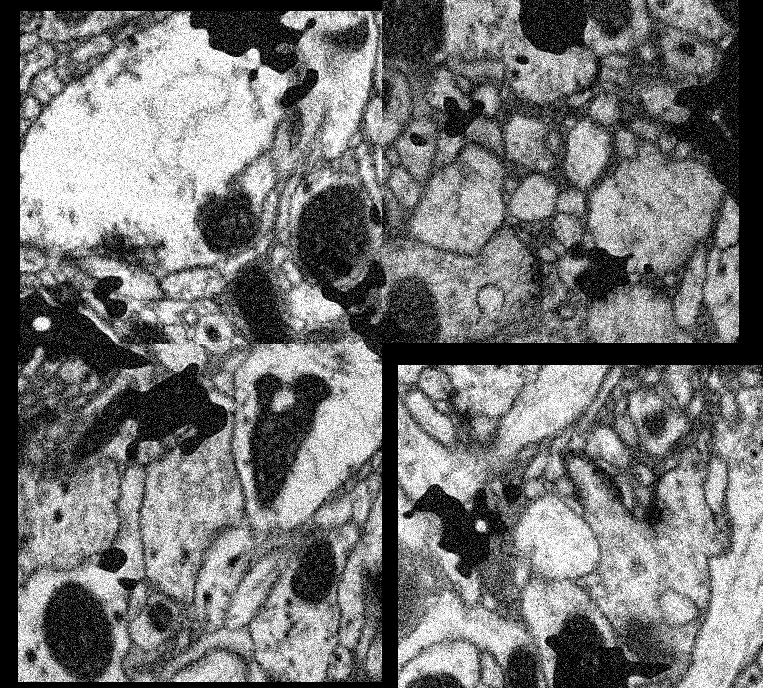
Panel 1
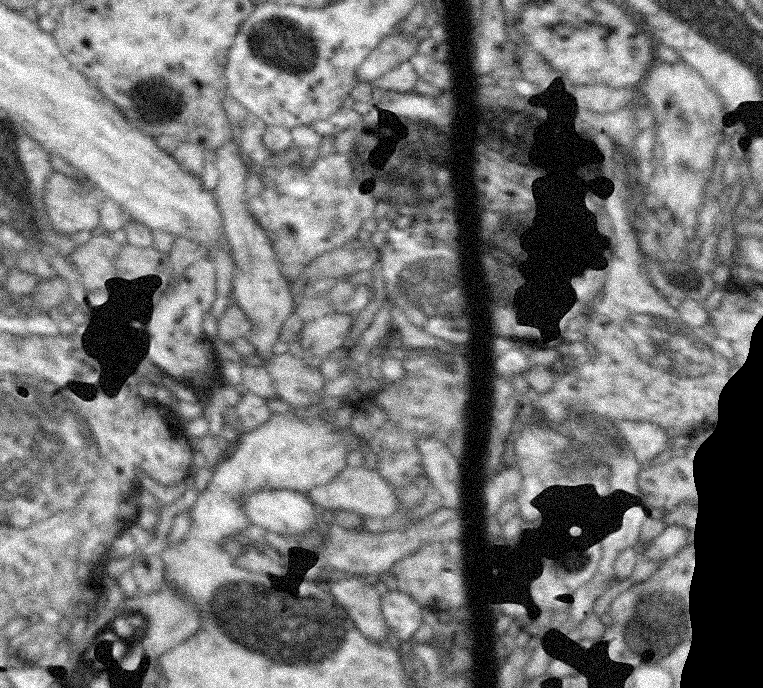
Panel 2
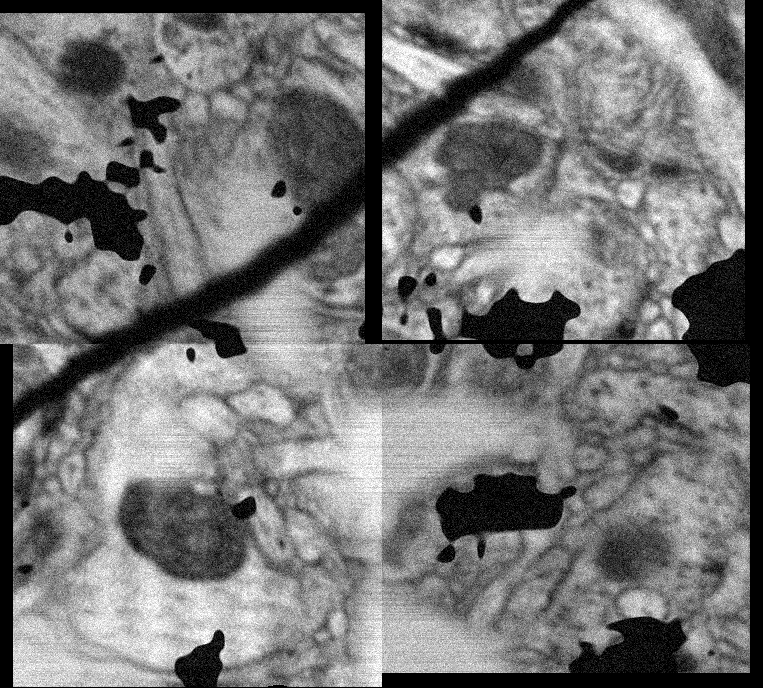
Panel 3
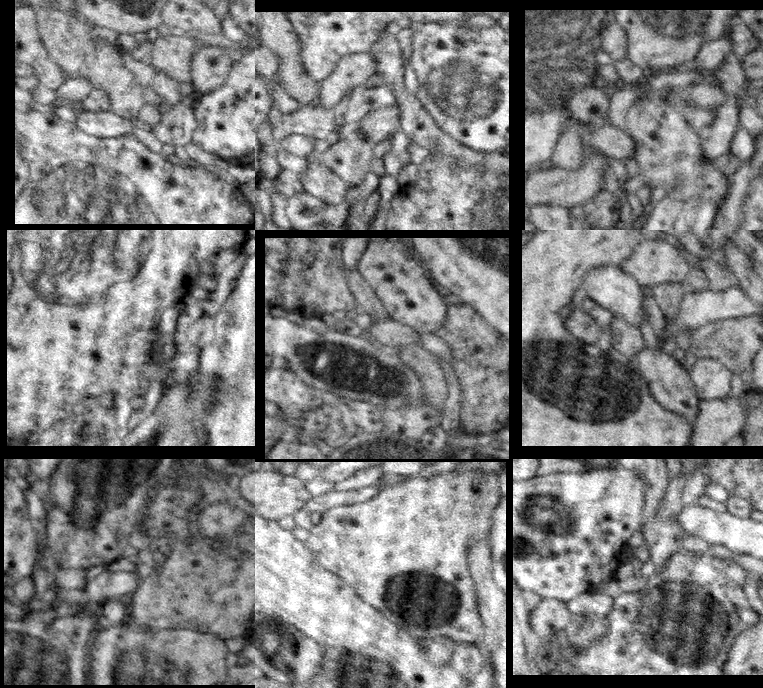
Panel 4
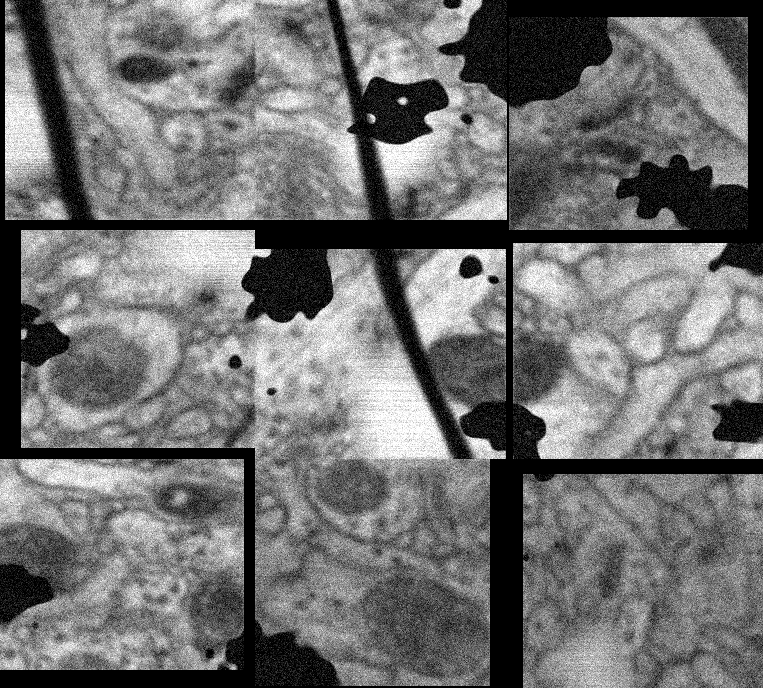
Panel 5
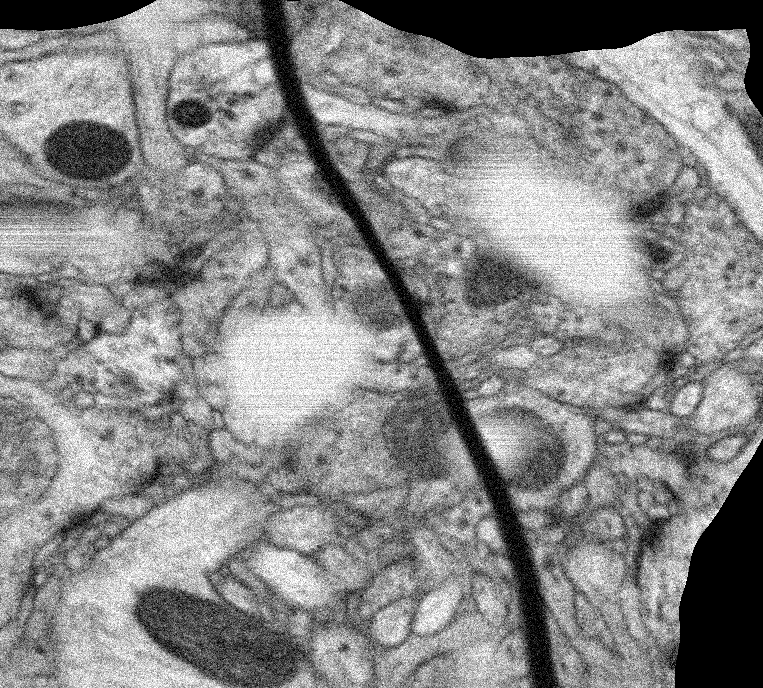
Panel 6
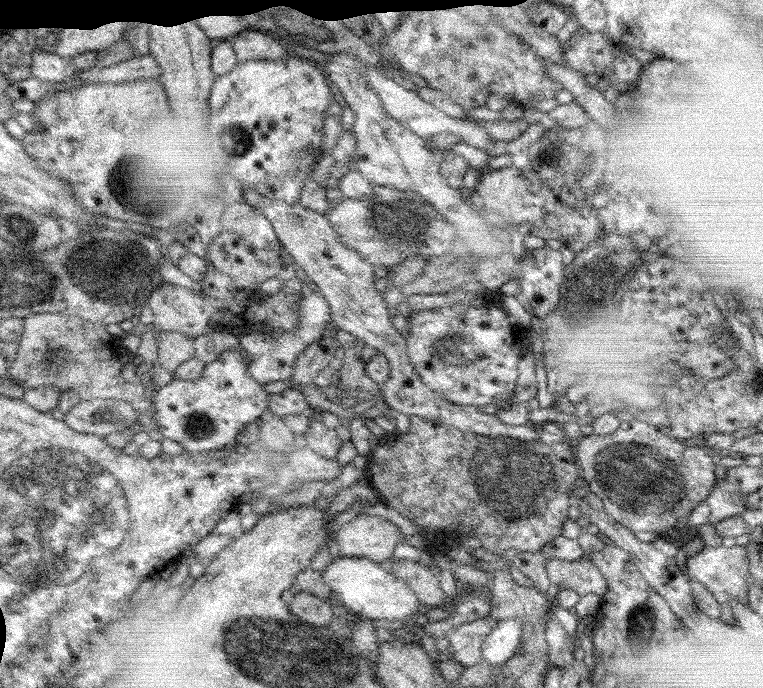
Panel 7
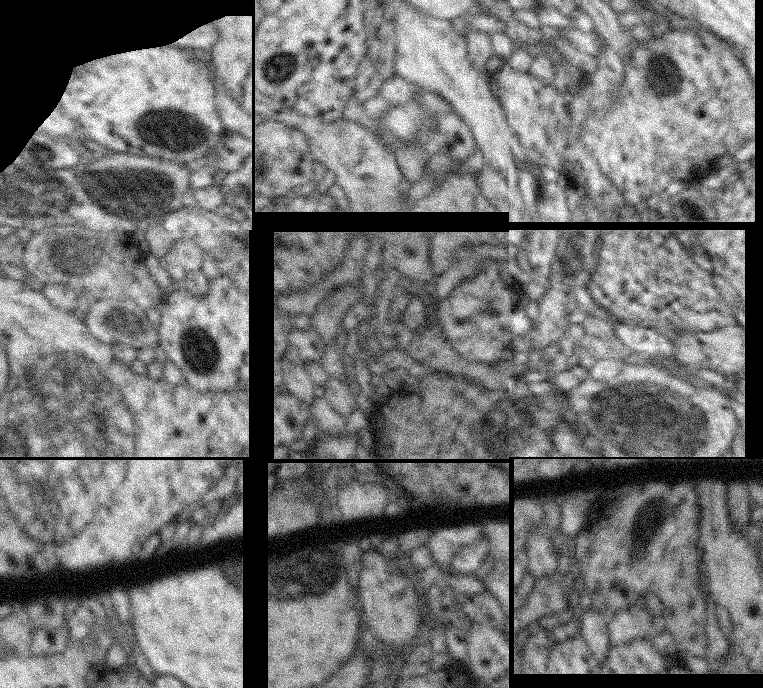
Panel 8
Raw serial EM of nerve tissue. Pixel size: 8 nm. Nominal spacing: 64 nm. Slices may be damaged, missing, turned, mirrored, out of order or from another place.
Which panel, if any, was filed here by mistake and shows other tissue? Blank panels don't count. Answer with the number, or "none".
1

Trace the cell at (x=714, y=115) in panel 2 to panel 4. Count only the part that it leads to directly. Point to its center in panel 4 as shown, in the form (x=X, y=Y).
(x=490, y=371)

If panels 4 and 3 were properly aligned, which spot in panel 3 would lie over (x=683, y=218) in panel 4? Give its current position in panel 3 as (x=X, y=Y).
(x=509, y=607)

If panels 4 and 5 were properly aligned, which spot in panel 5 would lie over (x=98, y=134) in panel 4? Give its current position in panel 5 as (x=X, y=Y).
(x=280, y=108)

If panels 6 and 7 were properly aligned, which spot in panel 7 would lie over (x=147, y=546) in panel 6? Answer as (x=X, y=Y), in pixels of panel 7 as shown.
(x=226, y=581)

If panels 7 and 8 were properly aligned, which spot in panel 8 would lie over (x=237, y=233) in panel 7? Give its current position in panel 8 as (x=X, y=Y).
(x=269, y=145)

